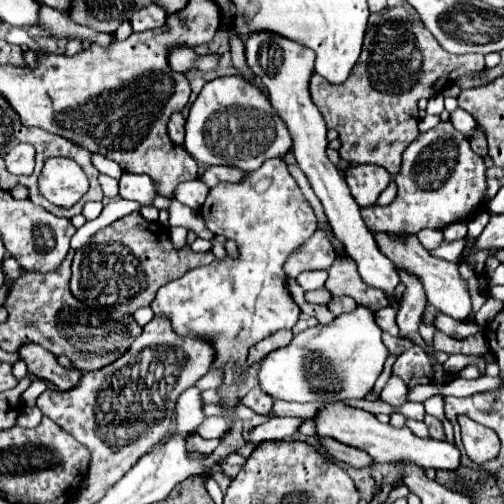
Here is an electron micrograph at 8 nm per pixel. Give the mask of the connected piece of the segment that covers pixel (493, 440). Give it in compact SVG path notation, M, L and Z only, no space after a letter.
M459 416L459 425L463 446L475 464L493 460L499 454L499 436L491 428L485 428L465 416Z

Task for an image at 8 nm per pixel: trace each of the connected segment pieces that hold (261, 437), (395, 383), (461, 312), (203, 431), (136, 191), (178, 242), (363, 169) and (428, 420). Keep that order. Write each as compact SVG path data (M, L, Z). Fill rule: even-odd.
M289 416L287 418L271 418L249 432L249 442L259 446L263 442L289 440L303 422L305 422L305 418L289 418Z
M391 374L391 378L387 380L387 384L385 384L383 392L381 392L381 400L385 400L387 404L393 404L393 406L401 406L401 404L407 402L405 394L407 394L405 382L399 376Z
M379 234L375 236L377 244L379 244L379 250L391 258L393 264L397 264L399 268L415 274L421 278L423 282L423 288L427 292L427 300L429 304L433 304L437 310L449 314L451 318L455 320L465 320L469 318L471 314L471 296L469 296L469 290L467 290L467 282L461 278L459 274L459 266L453 264L453 262L445 262L445 260L439 260L435 256L431 256L423 246L421 242L417 240L417 236L409 236L405 242L399 240L399 238L393 238L391 234Z
M211 416L211 418L207 418L201 426L199 426L199 436L201 438L221 438L223 436L223 432L225 432L225 428L231 424L231 420L229 418L225 418L225 416Z
M125 172L119 180L119 196L125 200L137 200L143 206L149 206L153 202L153 198L157 196L157 192L155 192L155 184L151 182L149 176Z
M170 227L169 237L176 248L182 248L187 244L187 230L183 227Z
M353 164L343 176L359 206L375 204L381 190L391 182L391 174L375 164Z
M425 414L423 422L427 424L427 428L429 428L429 436L431 436L431 438L439 438L439 440L445 440L445 430L443 430L443 424L441 424L441 420L439 420L439 418Z

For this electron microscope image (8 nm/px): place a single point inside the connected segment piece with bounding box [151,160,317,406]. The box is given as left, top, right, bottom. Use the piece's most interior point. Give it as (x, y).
(236, 302)

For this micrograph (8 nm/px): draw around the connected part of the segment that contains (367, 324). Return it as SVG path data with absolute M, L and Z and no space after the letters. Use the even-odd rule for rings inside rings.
M357 306L357 310L341 314L331 326L309 328L297 334L289 346L271 352L261 362L259 388L263 394L285 402L313 402L321 394L365 398L383 372L387 354L389 350L381 340L381 328L375 322L375 314L369 308Z

